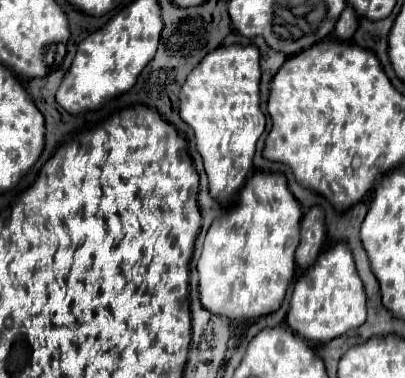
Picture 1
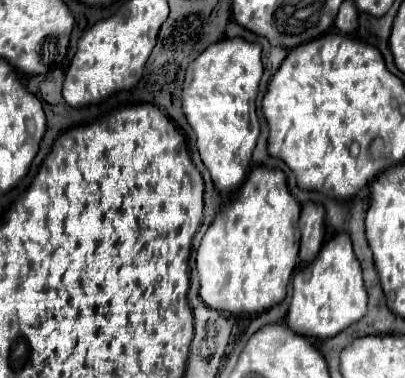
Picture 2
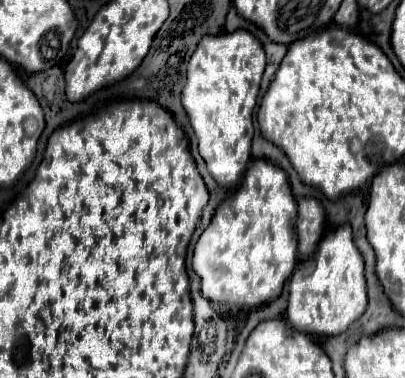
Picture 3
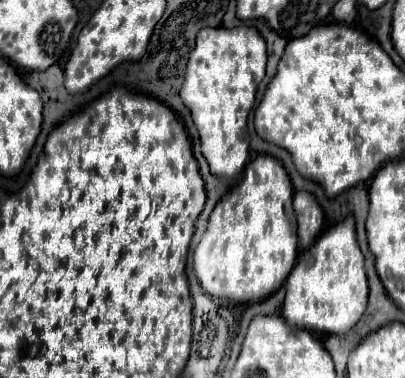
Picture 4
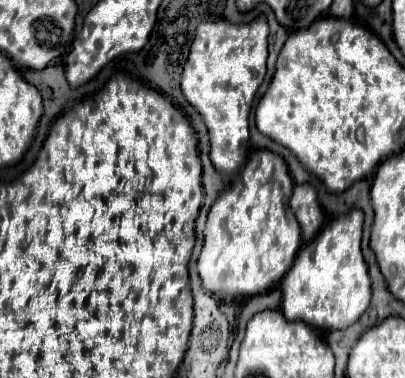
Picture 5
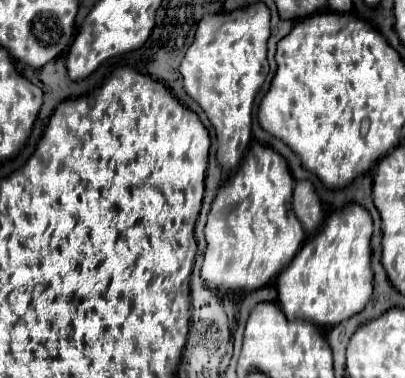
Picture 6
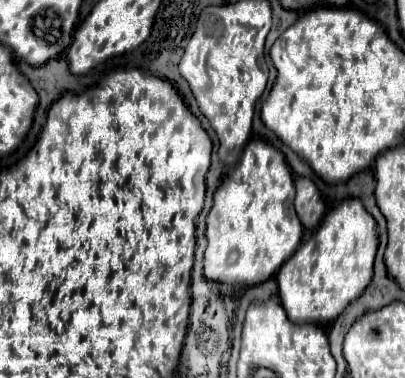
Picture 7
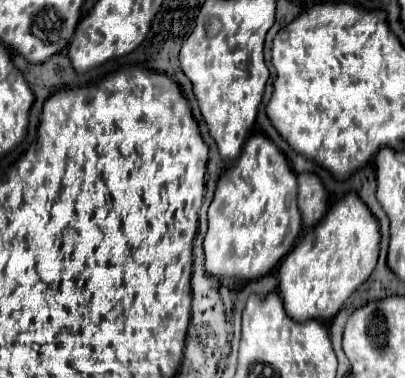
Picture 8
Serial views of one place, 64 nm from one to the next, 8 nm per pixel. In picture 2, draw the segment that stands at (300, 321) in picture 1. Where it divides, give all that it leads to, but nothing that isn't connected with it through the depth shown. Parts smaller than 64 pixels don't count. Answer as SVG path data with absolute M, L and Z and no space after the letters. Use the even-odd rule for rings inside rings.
M336 234L328 240L316 260L302 266L292 280L292 302L288 308L286 322L290 330L304 338L332 338L348 326L356 324L366 314L366 288L362 282L362 270L354 256L348 234Z

